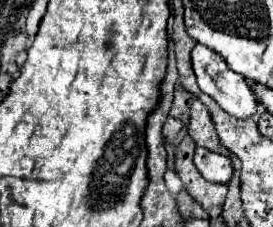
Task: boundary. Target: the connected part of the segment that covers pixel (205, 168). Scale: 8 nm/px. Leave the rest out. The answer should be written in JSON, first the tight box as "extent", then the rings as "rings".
{"extent":[194,147,234,183],"rings":[[[196,147],[194,151],[194,165],[198,167],[200,175],[210,183],[228,183],[234,171],[228,157],[210,153],[208,149],[202,147]]]}

